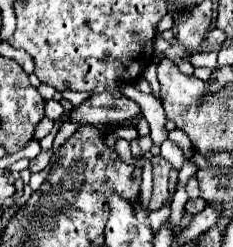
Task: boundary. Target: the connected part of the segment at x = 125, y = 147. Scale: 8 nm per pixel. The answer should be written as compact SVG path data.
M122 138L118 139L115 144L115 150L118 156L120 156L120 159L126 164L134 164L141 168L144 166L143 160L136 159L132 156L129 141Z

